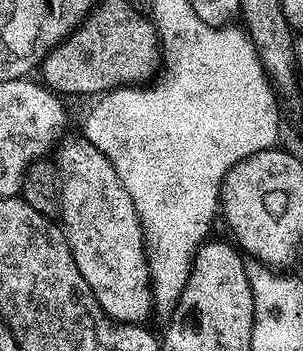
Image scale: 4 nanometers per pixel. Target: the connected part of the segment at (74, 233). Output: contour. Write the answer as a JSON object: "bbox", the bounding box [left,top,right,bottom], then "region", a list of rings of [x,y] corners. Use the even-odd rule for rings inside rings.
{"bbox":[59,140,154,324],"region":[[[87,140],[80,142],[65,141],[59,147],[60,158],[60,205],[59,221],[64,227],[64,235],[70,244],[70,252],[74,256],[74,264],[78,264],[78,272],[82,272],[82,280],[90,284],[90,292],[98,300],[98,304],[108,313],[108,317],[117,324],[144,324],[152,314],[154,299],[152,297],[152,278],[148,273],[147,248],[144,246],[144,232],[140,223],[134,200],[130,200],[130,192],[118,180],[118,172],[114,172],[114,164],[94,144]]]}

